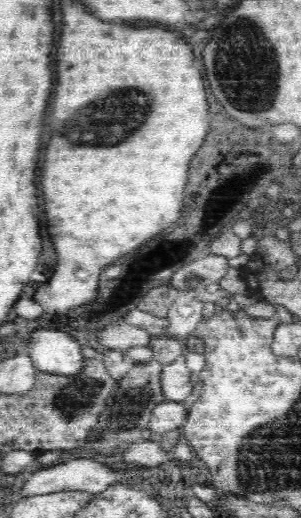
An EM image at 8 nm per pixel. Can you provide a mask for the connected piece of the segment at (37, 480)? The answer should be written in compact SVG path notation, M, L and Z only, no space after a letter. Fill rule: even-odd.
M71 459L65 464L37 470L21 488L21 496L51 494L61 491L81 491L97 494L103 492L119 477L130 477L131 471L116 471L93 459Z

